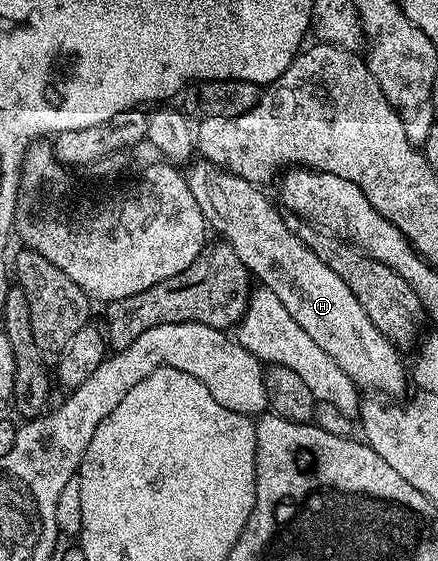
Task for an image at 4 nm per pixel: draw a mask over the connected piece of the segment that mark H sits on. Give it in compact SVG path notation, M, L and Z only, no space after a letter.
M201 158L195 159L184 175L207 225L213 231L215 228L222 235L219 237L236 250L236 258L244 262L251 277L284 302L284 310L296 318L296 326L300 326L359 389L373 390L390 398L401 397L406 380L408 384L408 368L398 357L399 349L372 326L372 318L364 314L364 306L360 306L356 294L348 290L344 281L284 226L279 205L275 201L274 205L259 185Z

